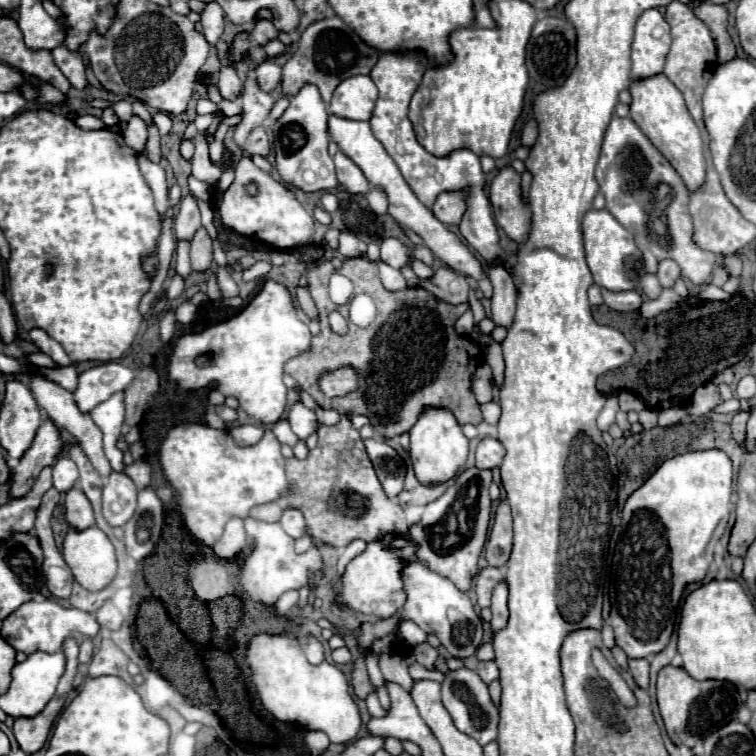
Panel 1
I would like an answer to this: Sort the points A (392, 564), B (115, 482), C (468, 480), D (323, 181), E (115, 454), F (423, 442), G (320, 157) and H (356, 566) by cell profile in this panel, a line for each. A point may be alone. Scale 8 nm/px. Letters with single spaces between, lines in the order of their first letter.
A H
B
C
D G
E
F

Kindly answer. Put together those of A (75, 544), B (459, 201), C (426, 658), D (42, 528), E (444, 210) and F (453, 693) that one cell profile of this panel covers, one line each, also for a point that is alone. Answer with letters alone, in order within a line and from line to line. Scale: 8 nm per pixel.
A
B E
C
D
F

